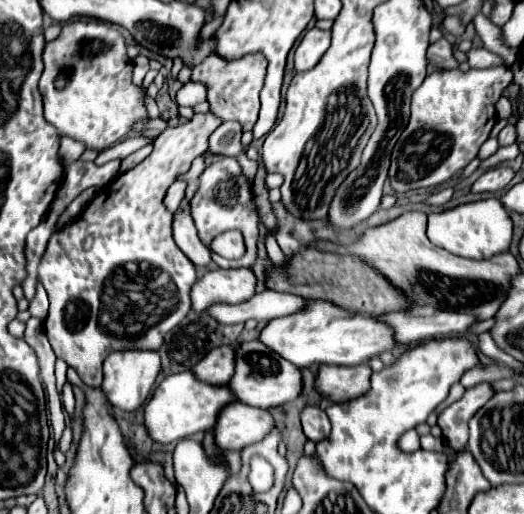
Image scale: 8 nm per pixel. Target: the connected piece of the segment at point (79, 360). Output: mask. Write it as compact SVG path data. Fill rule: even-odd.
M205 113L193 115L185 125L165 129L153 143L153 153L143 163L101 187L79 219L51 235L39 265L39 277L51 301L45 333L49 337L51 327L49 343L55 355L71 365L85 385L101 385L105 353L125 349L157 351L163 343L163 335L191 309L189 289L197 281L197 269L173 241L173 213L165 207L163 199L169 185L191 169L195 157L207 151L207 135L219 125L221 121L215 119L215 115Z

